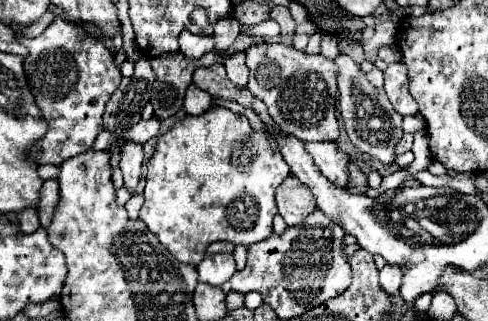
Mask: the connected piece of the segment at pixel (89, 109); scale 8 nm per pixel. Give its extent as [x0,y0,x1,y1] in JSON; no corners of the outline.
[16,17,122,167]

